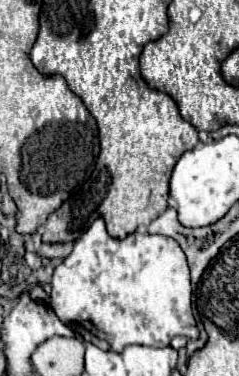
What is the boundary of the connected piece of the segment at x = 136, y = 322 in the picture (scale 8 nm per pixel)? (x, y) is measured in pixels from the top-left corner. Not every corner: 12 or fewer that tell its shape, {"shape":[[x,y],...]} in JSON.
{"shape":[[103,218],[55,268],[51,308],[111,344],[197,338],[189,264]]}

